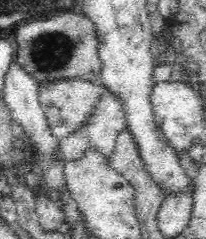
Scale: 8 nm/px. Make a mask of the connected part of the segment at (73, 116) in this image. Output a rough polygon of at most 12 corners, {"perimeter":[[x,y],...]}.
{"perimeter":[[80,77],[38,82],[54,140],[74,134],[105,91]]}

